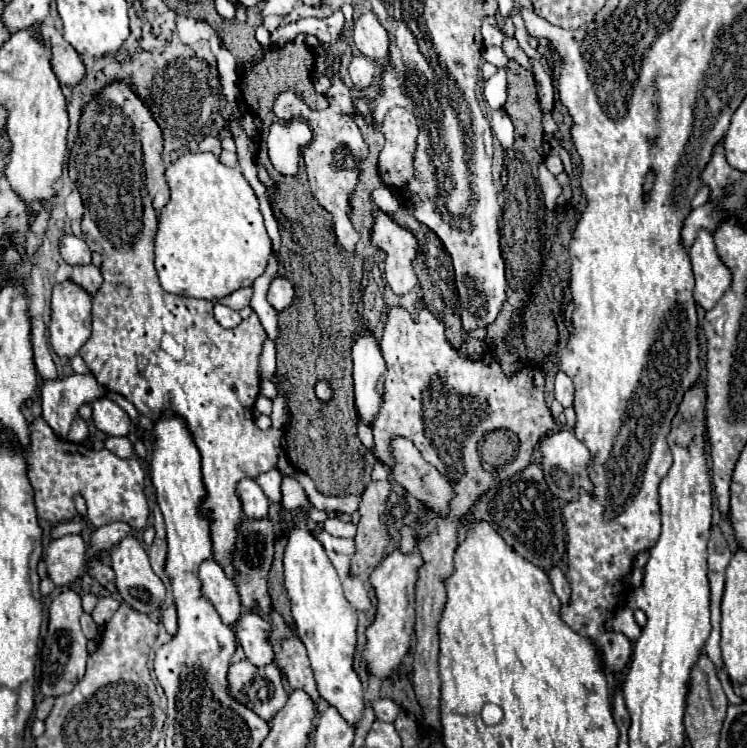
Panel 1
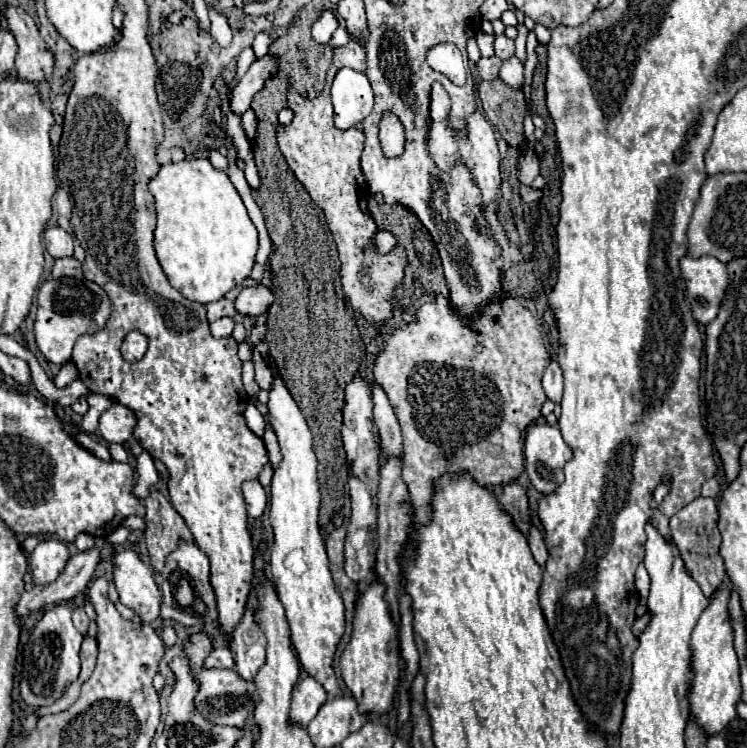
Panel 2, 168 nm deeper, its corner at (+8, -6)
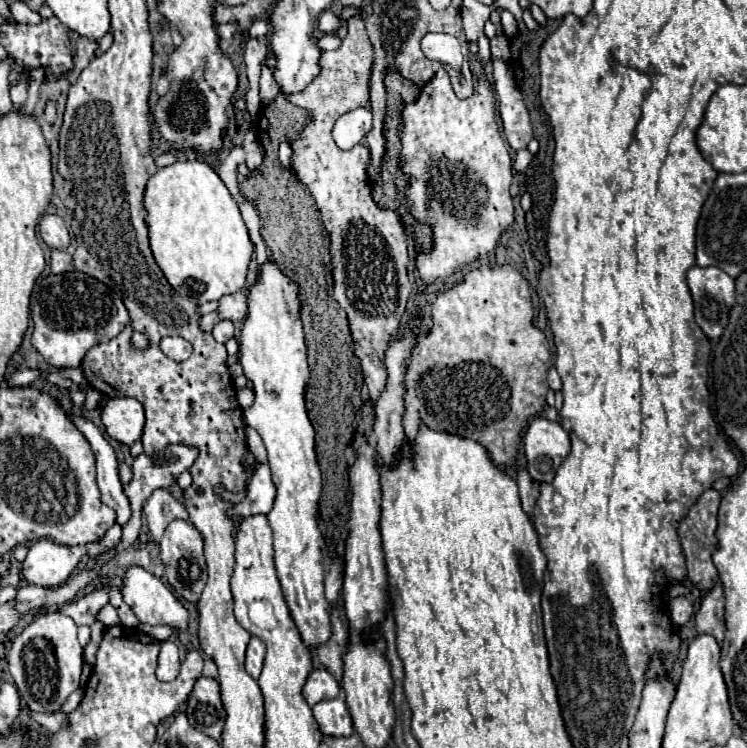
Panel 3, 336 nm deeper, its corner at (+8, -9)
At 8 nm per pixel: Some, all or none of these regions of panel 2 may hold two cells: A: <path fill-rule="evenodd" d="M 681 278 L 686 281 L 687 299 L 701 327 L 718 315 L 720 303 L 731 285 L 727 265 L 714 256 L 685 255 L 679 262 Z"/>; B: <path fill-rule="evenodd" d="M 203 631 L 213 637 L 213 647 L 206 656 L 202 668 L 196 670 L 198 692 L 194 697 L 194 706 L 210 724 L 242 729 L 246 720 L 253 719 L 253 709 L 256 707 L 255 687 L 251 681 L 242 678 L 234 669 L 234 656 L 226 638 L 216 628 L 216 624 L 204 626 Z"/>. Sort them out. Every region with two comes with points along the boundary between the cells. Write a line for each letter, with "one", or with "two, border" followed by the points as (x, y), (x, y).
A: one
B: two, border (202, 668), (218, 668), (233, 668)

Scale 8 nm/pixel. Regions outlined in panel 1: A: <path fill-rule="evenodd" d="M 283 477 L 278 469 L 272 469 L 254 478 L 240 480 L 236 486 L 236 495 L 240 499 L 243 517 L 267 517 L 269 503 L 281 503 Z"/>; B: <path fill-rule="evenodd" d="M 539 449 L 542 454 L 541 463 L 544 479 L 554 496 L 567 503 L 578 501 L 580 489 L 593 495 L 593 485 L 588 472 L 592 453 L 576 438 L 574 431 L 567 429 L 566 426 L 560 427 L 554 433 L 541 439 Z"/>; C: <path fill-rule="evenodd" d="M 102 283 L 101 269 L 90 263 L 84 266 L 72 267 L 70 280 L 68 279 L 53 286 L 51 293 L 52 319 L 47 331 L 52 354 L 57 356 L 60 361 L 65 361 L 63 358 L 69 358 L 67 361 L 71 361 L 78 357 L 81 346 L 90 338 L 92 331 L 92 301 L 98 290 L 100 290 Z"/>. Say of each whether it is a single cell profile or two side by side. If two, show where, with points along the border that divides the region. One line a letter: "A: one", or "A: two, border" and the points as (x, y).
A: two, border (253, 478), (261, 490), (270, 501)
B: one
C: two, border (70, 278), (81, 287), (92, 297)

